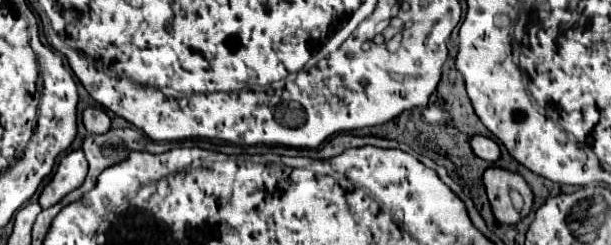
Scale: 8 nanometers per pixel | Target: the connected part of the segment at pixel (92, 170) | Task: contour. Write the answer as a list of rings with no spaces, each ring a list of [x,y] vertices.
[[[109,129],[105,135],[89,135],[83,141],[83,153],[89,161],[89,175],[85,183],[77,189],[79,195],[91,191],[97,183],[97,177],[111,165],[117,165],[129,157],[131,151],[151,151],[163,153],[169,151],[173,143],[155,143],[145,135],[139,143],[139,129]]]

